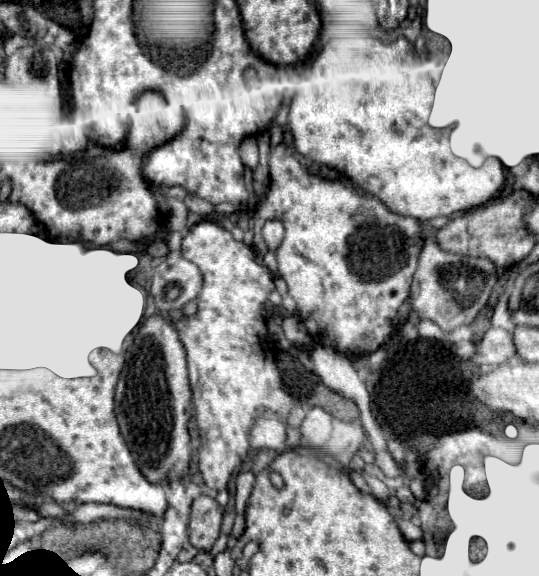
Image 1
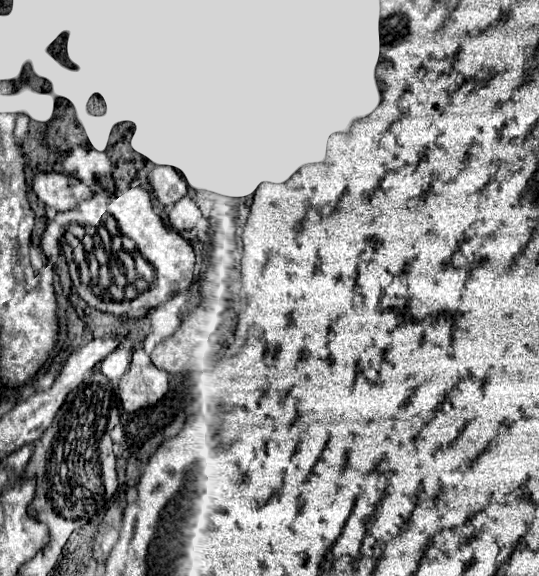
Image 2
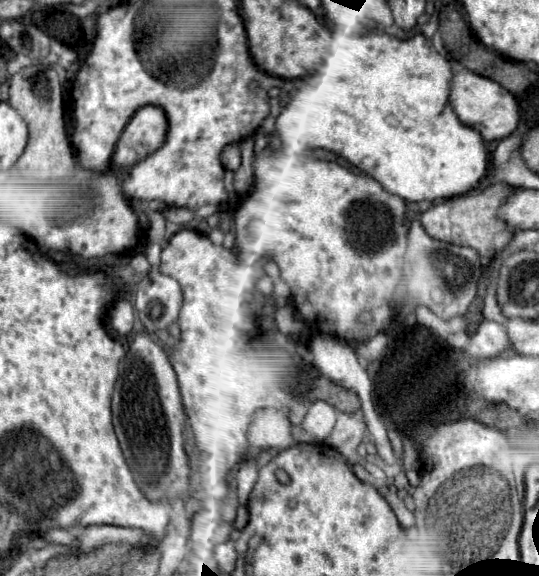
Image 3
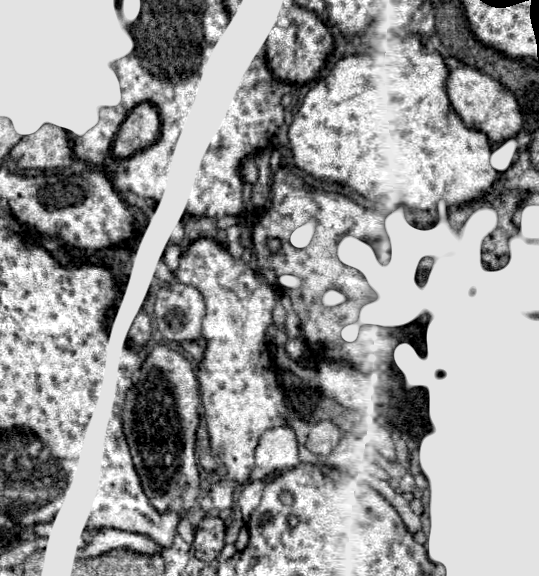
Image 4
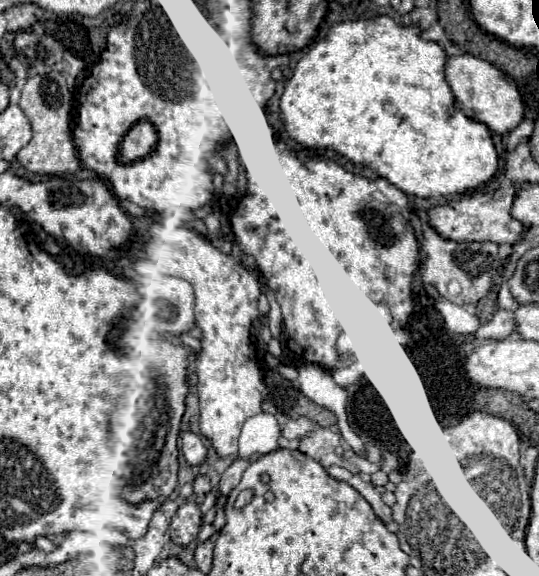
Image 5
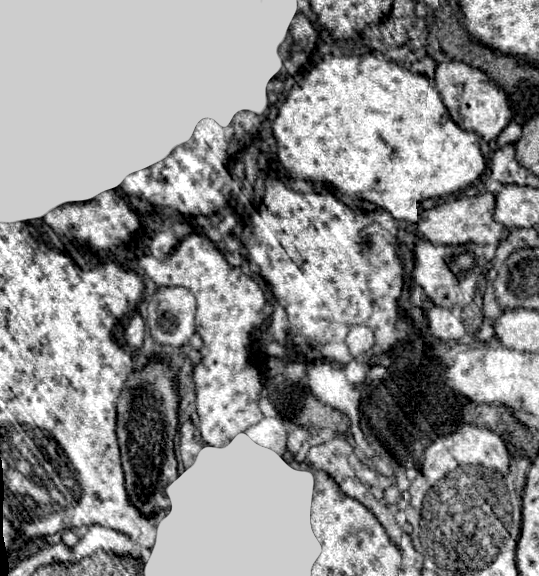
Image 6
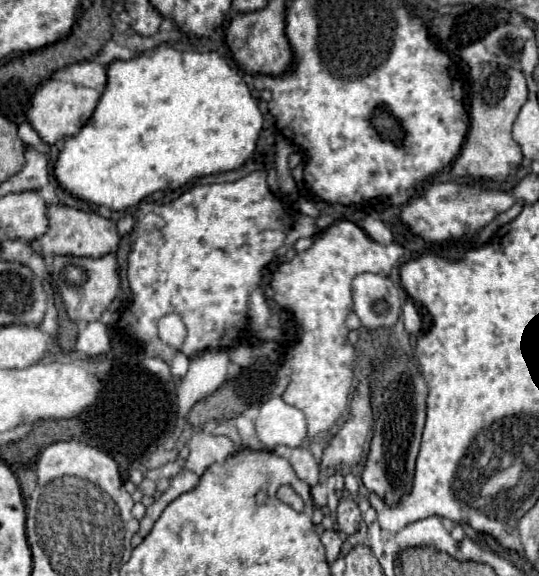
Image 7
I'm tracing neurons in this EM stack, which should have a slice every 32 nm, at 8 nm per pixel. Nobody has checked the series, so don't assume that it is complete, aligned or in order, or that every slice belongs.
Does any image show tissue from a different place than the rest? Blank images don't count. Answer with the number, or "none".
2

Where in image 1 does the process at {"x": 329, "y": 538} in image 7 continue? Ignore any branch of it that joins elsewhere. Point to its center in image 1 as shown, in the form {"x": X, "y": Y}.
{"x": 224, "y": 566}

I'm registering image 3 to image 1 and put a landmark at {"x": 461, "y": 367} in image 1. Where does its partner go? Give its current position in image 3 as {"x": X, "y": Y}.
{"x": 459, "y": 359}

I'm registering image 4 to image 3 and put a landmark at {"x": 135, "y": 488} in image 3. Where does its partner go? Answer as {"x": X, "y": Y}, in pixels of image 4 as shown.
{"x": 143, "y": 493}

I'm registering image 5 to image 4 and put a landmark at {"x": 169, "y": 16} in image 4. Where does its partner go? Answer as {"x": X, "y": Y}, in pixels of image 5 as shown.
{"x": 169, "y": 39}

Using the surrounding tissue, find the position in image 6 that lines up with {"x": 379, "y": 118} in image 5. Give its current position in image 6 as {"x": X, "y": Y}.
{"x": 372, "y": 151}

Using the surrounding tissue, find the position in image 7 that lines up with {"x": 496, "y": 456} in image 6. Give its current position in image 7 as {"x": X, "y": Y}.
{"x": 49, "y": 467}

